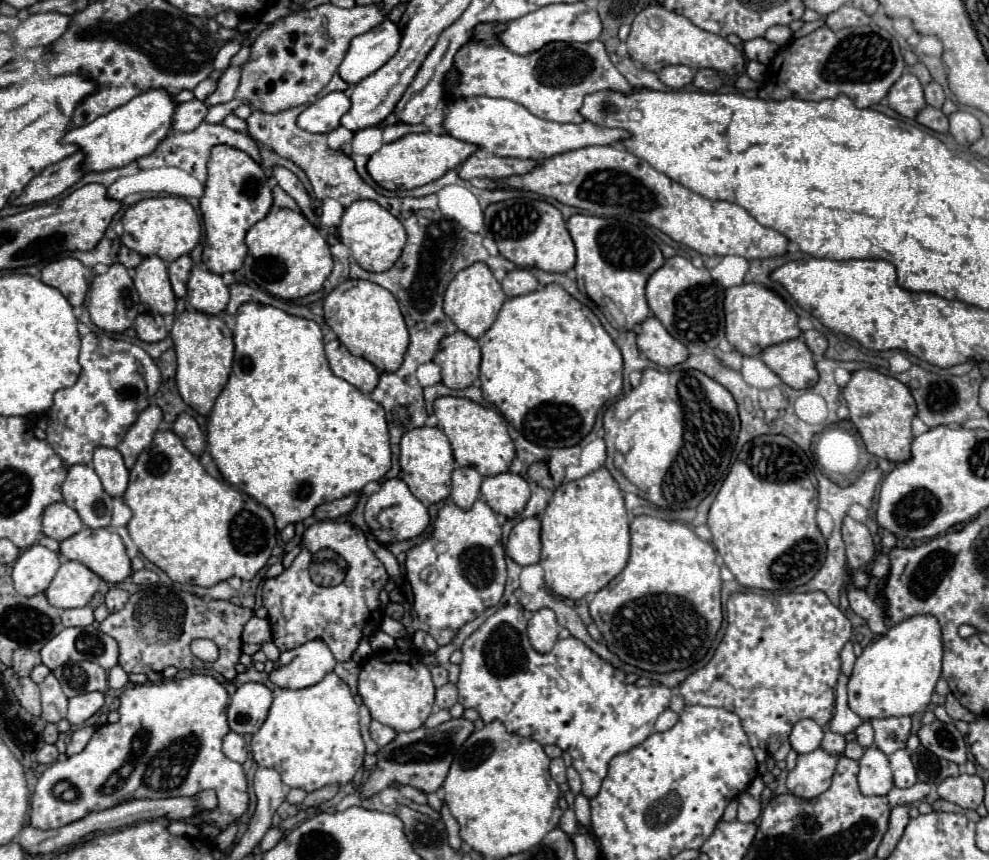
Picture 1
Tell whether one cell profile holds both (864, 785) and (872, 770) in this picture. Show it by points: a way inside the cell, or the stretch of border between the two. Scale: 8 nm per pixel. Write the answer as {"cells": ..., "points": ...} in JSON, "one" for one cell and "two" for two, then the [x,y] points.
{"cells":"one","points":[[866,778]]}

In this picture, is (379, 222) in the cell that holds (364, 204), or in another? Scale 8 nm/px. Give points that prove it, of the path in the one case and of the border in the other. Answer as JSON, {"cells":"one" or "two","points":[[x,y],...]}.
{"cells":"one","points":[[373,212]]}

